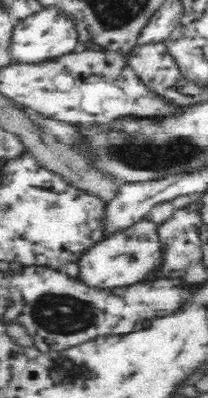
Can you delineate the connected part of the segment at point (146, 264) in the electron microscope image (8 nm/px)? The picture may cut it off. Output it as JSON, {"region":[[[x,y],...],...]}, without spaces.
{"region":[[[147,218],[136,222],[100,242],[94,243],[78,260],[81,279],[90,286],[126,286],[148,280],[146,276],[161,273],[165,252],[158,232],[159,224]]]}

